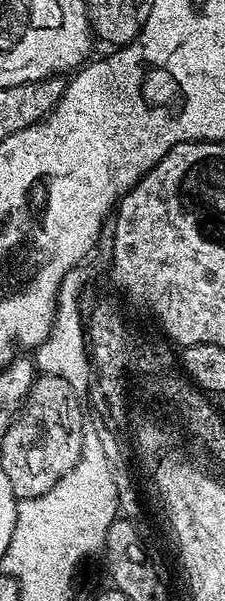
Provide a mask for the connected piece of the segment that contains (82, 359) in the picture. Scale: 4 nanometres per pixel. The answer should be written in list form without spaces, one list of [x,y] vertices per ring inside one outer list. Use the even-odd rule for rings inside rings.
[[[82,265],[73,267],[64,277],[62,287],[58,291],[58,308],[54,314],[54,324],[50,330],[50,336],[36,348],[32,355],[39,372],[55,375],[64,381],[68,381],[68,385],[72,385],[72,389],[79,393],[86,393],[88,391],[92,376],[91,358],[88,354],[87,344],[87,324],[84,322],[84,307],[82,311],[82,303],[78,300],[82,295],[82,290],[86,287],[86,282],[90,279],[89,273],[84,268],[85,266]]]

